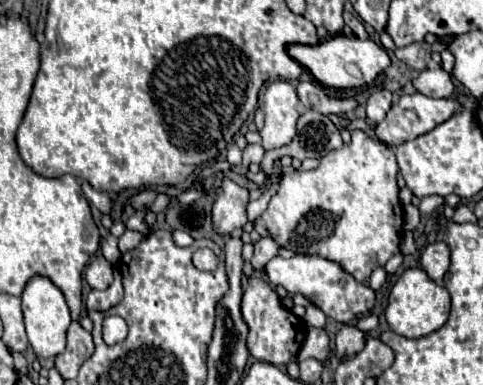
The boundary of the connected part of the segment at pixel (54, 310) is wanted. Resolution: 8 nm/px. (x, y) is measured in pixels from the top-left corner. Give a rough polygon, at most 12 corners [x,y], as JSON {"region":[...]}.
{"region":[[33,277],[23,299],[27,337],[39,359],[65,351],[71,323],[63,293]]}

